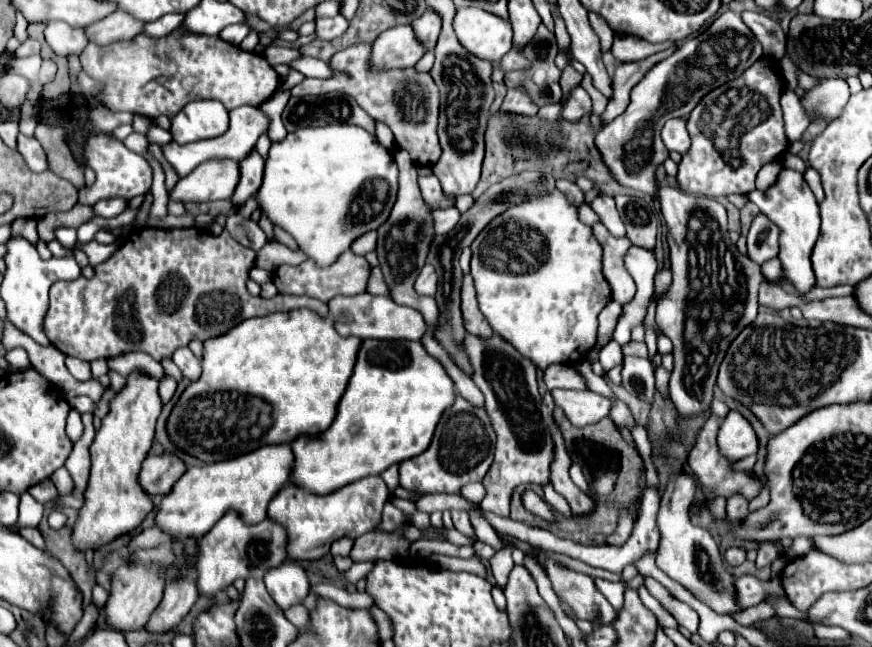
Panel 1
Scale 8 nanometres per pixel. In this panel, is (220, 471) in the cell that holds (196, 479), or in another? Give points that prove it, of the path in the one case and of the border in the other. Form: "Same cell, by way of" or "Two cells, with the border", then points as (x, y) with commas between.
Same cell, by way of (204, 470)

